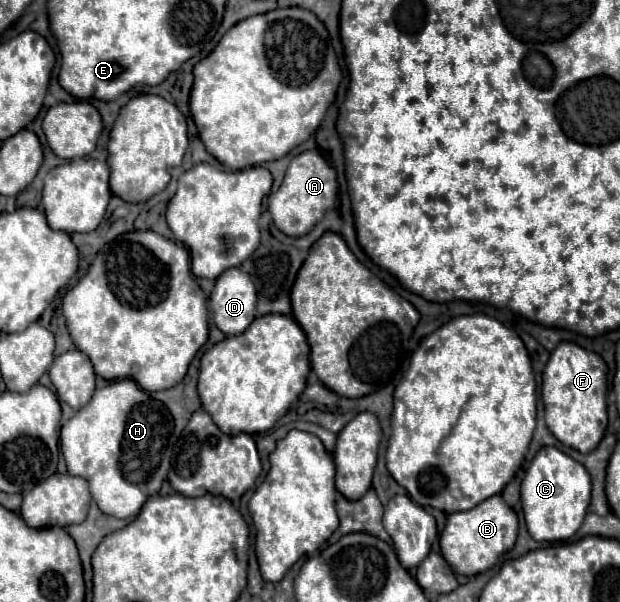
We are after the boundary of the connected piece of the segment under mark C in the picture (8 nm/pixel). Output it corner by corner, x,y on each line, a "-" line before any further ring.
543,446
533,458
527,476
521,484
521,502
529,534
537,542
569,540
581,526
591,498
591,478
583,464
557,450
555,446

